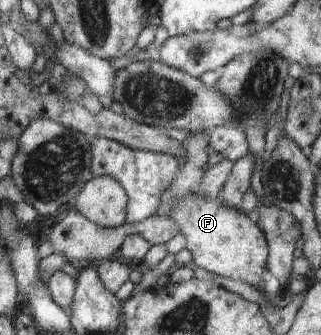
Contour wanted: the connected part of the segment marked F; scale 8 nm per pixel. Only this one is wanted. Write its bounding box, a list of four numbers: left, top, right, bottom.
[170,191,269,287]

